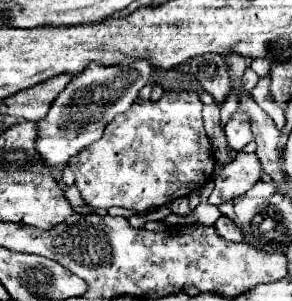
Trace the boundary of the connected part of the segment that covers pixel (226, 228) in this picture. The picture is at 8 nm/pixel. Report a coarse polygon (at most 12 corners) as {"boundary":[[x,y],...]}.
{"boundary":[[220,216],[214,226],[222,238],[230,242],[244,240],[230,218]]}

